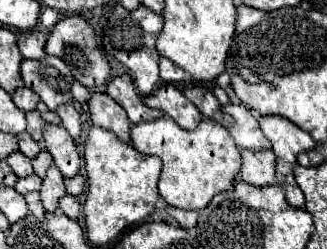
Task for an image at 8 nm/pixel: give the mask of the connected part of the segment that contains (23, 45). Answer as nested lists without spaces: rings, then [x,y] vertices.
[[[40,29],[18,33],[18,47],[26,59],[44,57],[44,45],[46,45],[46,35]]]

